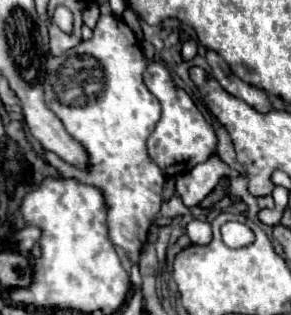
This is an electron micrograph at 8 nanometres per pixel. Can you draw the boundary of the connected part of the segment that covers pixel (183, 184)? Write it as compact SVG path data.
M213 154L207 162L197 164L189 174L177 176L175 188L185 206L197 206L219 184L221 178L237 176L239 173L236 170L229 168L217 154Z

